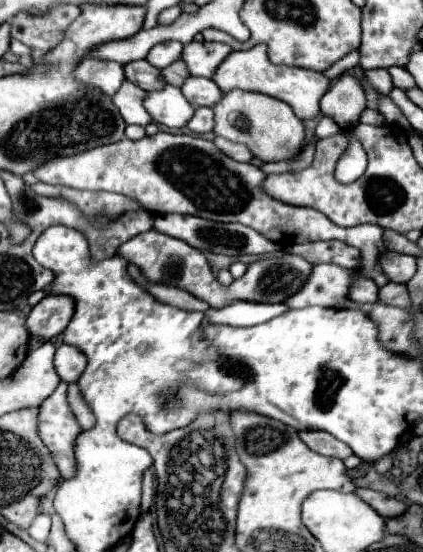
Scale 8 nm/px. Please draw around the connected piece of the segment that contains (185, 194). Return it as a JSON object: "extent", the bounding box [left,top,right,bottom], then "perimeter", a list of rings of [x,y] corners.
{"extent":[33,132,389,308],"perimeter":[[[157,132],[155,136],[145,136],[137,142],[123,138],[115,144],[97,146],[71,156],[57,156],[43,162],[33,170],[37,180],[47,184],[63,184],[79,190],[105,190],[125,194],[135,198],[153,214],[193,214],[217,222],[239,222],[271,242],[281,242],[283,246],[297,242],[315,242],[315,240],[341,240],[345,244],[357,246],[363,254],[363,266],[357,271],[342,269],[335,264],[319,264],[313,267],[303,290],[289,296],[283,304],[287,308],[307,308],[323,306],[331,308],[337,302],[347,298],[349,284],[354,277],[367,276],[385,286],[389,278],[379,270],[379,256],[383,250],[383,228],[375,224],[357,224],[351,228],[335,226],[325,214],[315,208],[299,208],[283,204],[281,200],[271,198],[263,188],[265,172],[253,164],[241,164],[225,156],[213,142],[195,136],[177,136],[169,132]]]}

